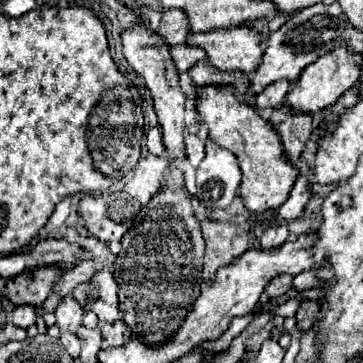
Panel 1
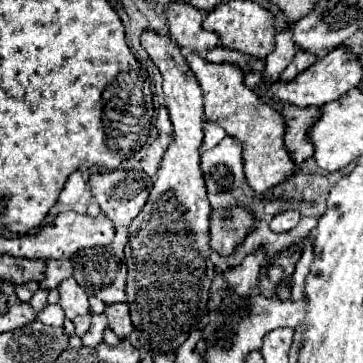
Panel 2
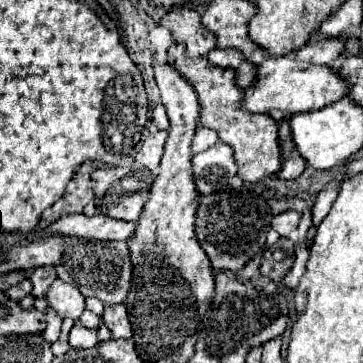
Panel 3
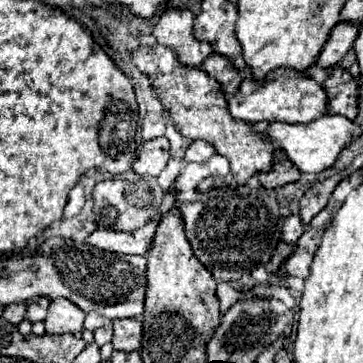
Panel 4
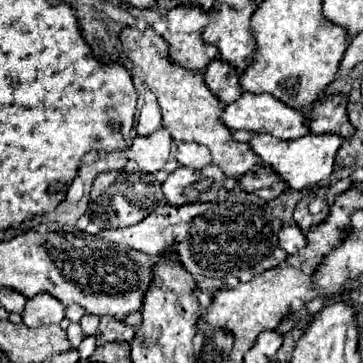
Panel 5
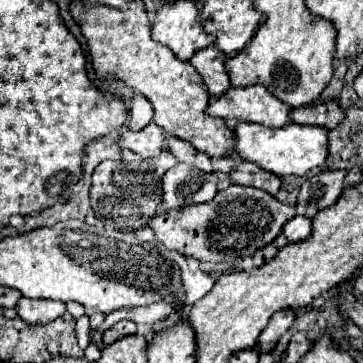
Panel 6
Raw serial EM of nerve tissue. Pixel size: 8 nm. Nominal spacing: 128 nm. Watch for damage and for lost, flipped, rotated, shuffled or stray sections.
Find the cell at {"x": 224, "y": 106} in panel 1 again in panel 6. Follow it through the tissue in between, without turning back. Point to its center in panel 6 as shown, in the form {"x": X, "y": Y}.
{"x": 120, "y": 43}

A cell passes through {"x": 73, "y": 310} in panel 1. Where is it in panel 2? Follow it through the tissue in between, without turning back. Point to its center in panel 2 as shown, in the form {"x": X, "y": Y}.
{"x": 75, "y": 301}

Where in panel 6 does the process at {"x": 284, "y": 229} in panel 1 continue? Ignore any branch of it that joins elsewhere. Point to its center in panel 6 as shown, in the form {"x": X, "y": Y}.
{"x": 300, "y": 227}

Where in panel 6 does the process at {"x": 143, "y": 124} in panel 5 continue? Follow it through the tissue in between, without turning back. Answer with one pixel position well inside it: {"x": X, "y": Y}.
{"x": 141, "y": 113}

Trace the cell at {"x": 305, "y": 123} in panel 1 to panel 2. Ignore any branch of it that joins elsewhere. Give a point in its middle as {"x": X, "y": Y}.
{"x": 295, "y": 140}

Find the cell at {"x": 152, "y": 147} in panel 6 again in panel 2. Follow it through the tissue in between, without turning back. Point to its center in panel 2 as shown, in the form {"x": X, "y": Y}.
{"x": 150, "y": 163}

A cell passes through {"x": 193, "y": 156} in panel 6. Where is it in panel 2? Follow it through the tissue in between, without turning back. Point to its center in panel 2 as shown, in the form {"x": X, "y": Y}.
{"x": 213, "y": 134}

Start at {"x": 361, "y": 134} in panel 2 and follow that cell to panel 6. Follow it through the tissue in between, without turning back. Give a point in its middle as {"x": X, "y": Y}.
{"x": 294, "y": 150}

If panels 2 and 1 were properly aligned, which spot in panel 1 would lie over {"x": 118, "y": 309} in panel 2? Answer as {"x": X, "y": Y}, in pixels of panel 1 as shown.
{"x": 108, "y": 330}

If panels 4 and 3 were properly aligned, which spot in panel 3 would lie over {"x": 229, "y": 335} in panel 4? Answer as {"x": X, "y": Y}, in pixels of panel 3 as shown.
{"x": 220, "y": 327}

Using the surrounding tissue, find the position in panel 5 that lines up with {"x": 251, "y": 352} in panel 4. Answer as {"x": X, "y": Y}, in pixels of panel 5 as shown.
{"x": 234, "y": 356}

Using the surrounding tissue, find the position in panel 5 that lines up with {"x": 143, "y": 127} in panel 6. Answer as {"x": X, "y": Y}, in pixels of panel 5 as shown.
{"x": 145, "y": 135}

